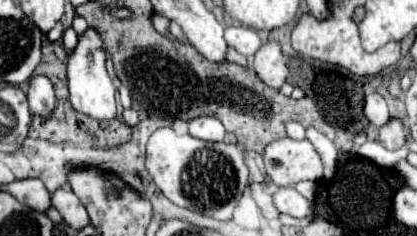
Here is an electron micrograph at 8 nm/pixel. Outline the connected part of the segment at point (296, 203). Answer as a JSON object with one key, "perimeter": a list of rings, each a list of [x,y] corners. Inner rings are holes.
{"perimeter":[[[279,187],[273,193],[273,203],[281,213],[287,213],[291,217],[305,217],[311,213],[311,205],[307,203],[307,199],[293,187]]]}

